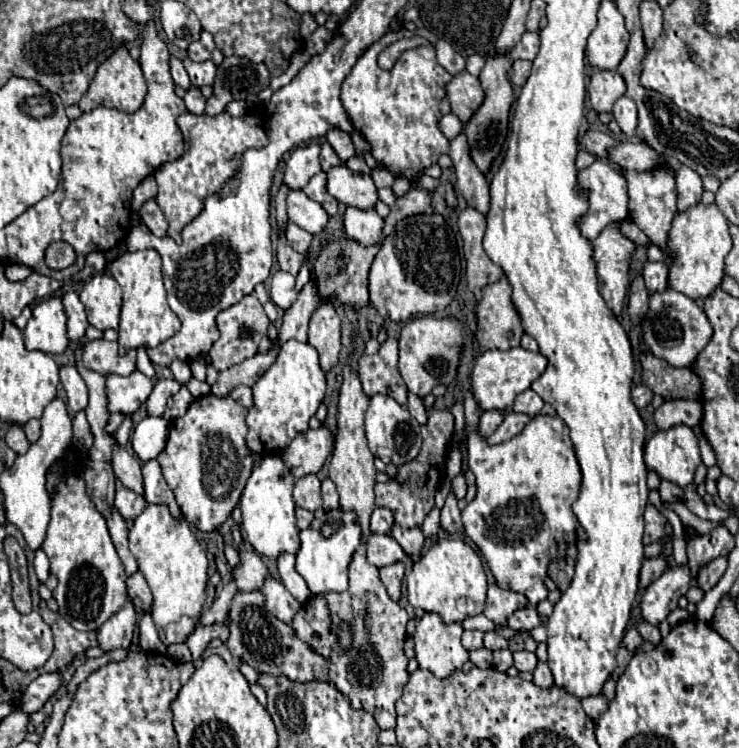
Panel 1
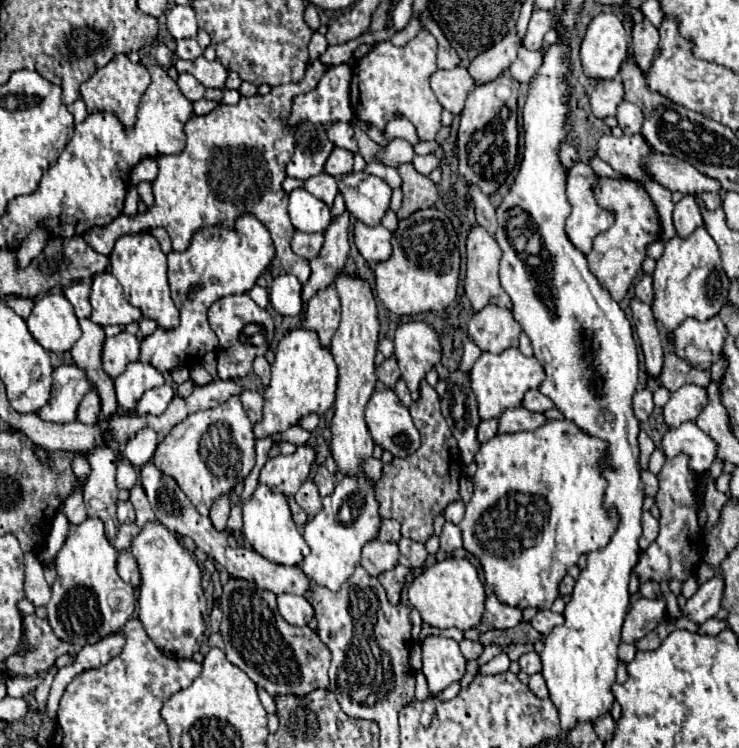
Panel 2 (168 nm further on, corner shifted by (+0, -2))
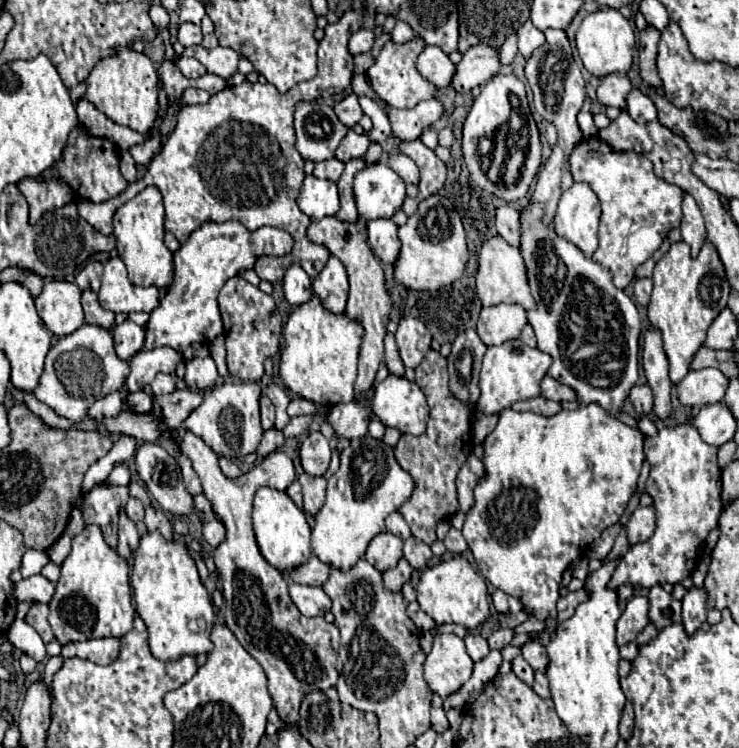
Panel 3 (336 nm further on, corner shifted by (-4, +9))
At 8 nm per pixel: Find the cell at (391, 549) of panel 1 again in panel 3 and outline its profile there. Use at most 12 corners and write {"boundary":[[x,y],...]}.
{"boundary":[[391,533],[371,539],[365,559],[379,571],[403,557],[403,541]]}

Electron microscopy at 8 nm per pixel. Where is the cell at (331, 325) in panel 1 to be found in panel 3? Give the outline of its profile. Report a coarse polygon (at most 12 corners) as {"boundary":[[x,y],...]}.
{"boundary":[[331,257],[313,279],[313,293],[327,311],[345,311],[345,267]]}

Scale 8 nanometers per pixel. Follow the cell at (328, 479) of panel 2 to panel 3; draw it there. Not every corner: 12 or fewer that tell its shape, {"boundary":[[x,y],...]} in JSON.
{"boundary":[[309,433],[301,443],[301,463],[309,475],[325,475],[329,441]]}

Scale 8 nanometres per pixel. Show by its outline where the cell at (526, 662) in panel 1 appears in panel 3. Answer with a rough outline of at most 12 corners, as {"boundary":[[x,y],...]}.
{"boundary":[[529,641],[523,659],[535,669],[545,671],[549,657],[541,643]]}

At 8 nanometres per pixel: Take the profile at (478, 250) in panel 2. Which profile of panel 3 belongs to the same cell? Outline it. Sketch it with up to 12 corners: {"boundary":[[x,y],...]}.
{"boundary":[[501,235],[479,247],[475,291],[485,307],[533,309],[523,257]]}

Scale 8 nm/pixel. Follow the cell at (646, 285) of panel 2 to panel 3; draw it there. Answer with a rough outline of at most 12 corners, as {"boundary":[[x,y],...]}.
{"boundary":[[649,277],[635,281],[635,299],[649,305],[653,281]]}

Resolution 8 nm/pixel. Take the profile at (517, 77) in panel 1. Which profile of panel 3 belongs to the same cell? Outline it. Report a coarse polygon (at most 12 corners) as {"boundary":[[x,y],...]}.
{"boundary":[[531,21],[517,31],[519,53],[529,59],[545,43]]}

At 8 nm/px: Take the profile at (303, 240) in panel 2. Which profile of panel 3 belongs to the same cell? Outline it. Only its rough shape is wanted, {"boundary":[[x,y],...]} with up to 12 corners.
{"boundary":[[311,221],[347,269],[345,315],[363,327],[355,401],[383,361],[391,299],[363,221]]}

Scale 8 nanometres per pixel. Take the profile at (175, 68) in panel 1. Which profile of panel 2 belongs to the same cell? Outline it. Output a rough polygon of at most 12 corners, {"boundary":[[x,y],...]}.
{"boundary":[[163,42],[157,44],[155,60],[167,68],[173,62],[171,52]]}

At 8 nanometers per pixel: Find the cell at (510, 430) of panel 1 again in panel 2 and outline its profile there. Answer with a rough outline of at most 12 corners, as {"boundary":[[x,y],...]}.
{"boundary":[[525,408],[505,410],[499,432],[535,430],[545,414]]}

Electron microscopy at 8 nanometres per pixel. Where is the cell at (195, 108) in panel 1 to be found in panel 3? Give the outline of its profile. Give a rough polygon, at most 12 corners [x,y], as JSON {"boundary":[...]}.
{"boundary":[[179,57],[177,67],[189,79],[207,69],[193,57]]}

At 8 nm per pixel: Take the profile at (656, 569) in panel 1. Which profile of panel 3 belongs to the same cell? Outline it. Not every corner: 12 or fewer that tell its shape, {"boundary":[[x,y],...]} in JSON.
{"boundary":[[661,585],[649,589],[657,629],[681,621],[681,601]]}

